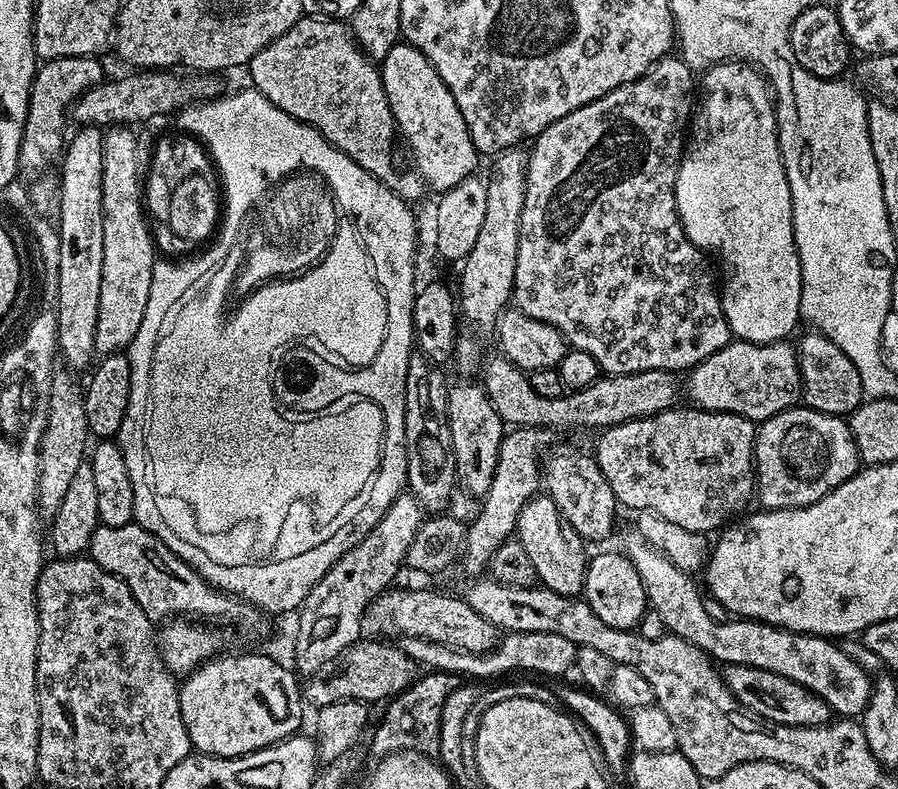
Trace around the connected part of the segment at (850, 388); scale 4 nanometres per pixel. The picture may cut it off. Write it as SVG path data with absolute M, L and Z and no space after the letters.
M808 330L795 345L796 355L800 357L800 386L802 400L805 405L822 414L849 417L852 411L864 403L866 397L862 390L862 378L858 378L858 370L854 370L854 362L830 342L822 333Z

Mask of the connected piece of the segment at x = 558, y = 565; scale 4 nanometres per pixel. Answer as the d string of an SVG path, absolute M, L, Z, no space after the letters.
M537 494L532 497L518 514L518 522L514 533L520 541L522 550L526 550L530 562L534 565L537 581L543 587L554 590L554 594L579 597L584 590L584 575L588 569L589 553L584 553L586 542L562 518L558 506L547 494Z

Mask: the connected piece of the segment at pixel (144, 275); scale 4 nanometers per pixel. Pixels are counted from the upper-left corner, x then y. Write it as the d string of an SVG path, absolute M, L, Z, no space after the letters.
M131 127L107 129L102 158L102 295L98 297L98 330L94 330L94 346L101 357L124 352L138 334L142 318L146 318L146 302L150 298L150 274L158 252L148 233L149 217L142 195L140 144Z

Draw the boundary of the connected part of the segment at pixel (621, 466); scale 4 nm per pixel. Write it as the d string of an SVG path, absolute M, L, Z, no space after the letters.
M687 407L668 408L657 416L603 429L594 455L606 482L610 482L610 490L614 490L617 505L653 512L686 530L712 534L739 517L749 507L748 499L753 499L756 491L757 425L738 414Z

